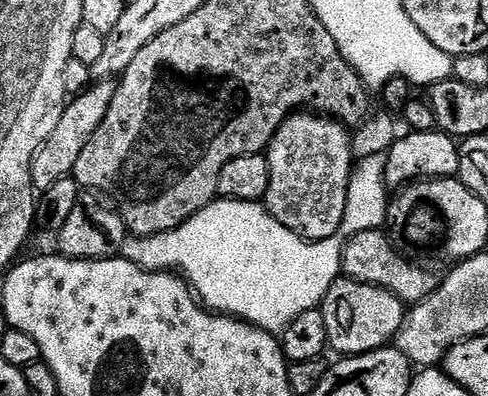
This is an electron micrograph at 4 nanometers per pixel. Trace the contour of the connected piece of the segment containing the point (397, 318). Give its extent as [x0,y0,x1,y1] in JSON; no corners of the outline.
[320,278,408,357]

